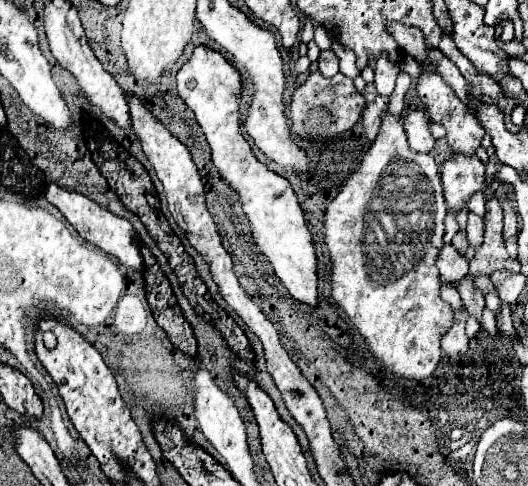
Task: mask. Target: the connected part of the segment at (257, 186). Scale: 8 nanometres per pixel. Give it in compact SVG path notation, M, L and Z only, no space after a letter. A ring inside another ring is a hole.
M197 46L193 56L189 58L187 64L181 66L181 70L177 72L177 90L179 90L179 96L183 98L183 102L195 112L195 118L201 126L201 130L205 132L207 136L207 142L211 146L211 152L213 152L213 164L219 168L223 180L233 186L239 194L259 194L259 196L241 196L241 204L243 204L243 210L251 222L251 230L253 230L253 238L255 242L259 244L259 248L263 250L263 254L269 258L275 274L279 276L279 280L283 282L283 286L289 290L289 294L311 306L311 308L317 308L319 306L319 300L317 300L317 252L315 252L315 246L313 246L313 240L311 240L311 232L309 232L309 226L305 222L305 214L299 206L299 200L291 188L291 184L271 172L265 164L261 164L255 156L253 156L253 150L251 146L247 144L247 140L243 138L241 134L241 126L239 126L239 96L241 96L241 88L243 88L243 82L241 82L241 74L235 66L231 66L219 52L211 50L211 48L205 48L205 46ZM243 160L249 162L249 170L243 168Z

